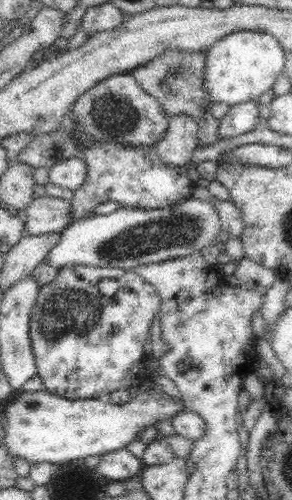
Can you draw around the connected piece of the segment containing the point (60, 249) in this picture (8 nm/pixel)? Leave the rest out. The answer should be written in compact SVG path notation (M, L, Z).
M190 195L186 199L183 199L174 205L161 209L137 209L134 207L121 205L119 209L116 209L116 211L110 213L109 215L94 215L93 217L86 217L86 219L82 218L80 221L76 221L76 223L72 223L72 225L66 227L60 233L58 243L56 243L52 249L49 249L46 257L42 259L42 262L44 262L44 264L48 262L50 266L58 268L59 270L61 270L63 267L70 267L73 265L89 265L94 267L113 267L135 270L139 265L158 263L177 257L186 257L194 252L200 252L209 245L215 245L215 243L218 243L218 235L220 235L222 231L223 226L222 222L220 222L220 214L218 214L218 210L216 210L216 206L211 202L210 197L204 200L196 195Z

